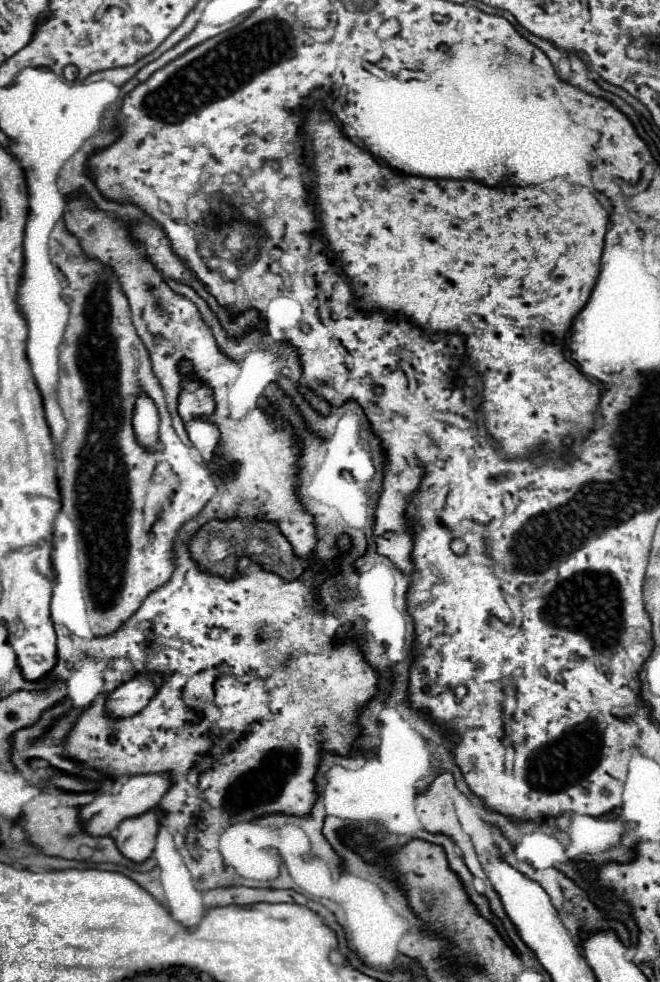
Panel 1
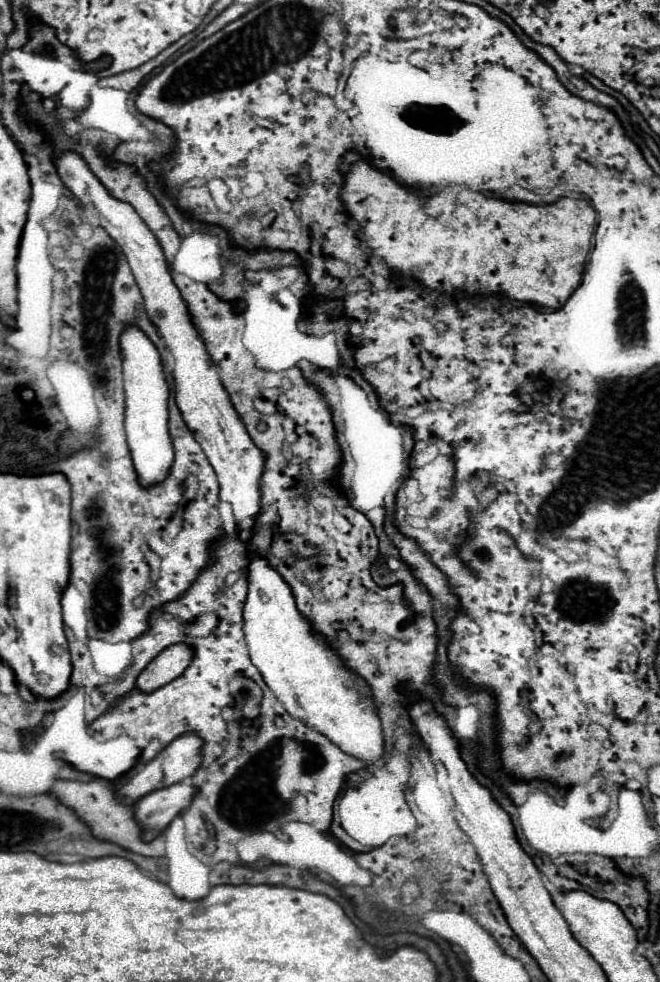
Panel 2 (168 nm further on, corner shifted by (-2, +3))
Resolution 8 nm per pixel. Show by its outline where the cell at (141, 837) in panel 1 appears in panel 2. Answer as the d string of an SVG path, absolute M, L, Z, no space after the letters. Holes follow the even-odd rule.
M174 783L144 795L136 805L136 821L144 829L144 839L154 839L168 823L180 815L194 799L196 787L190 783Z

